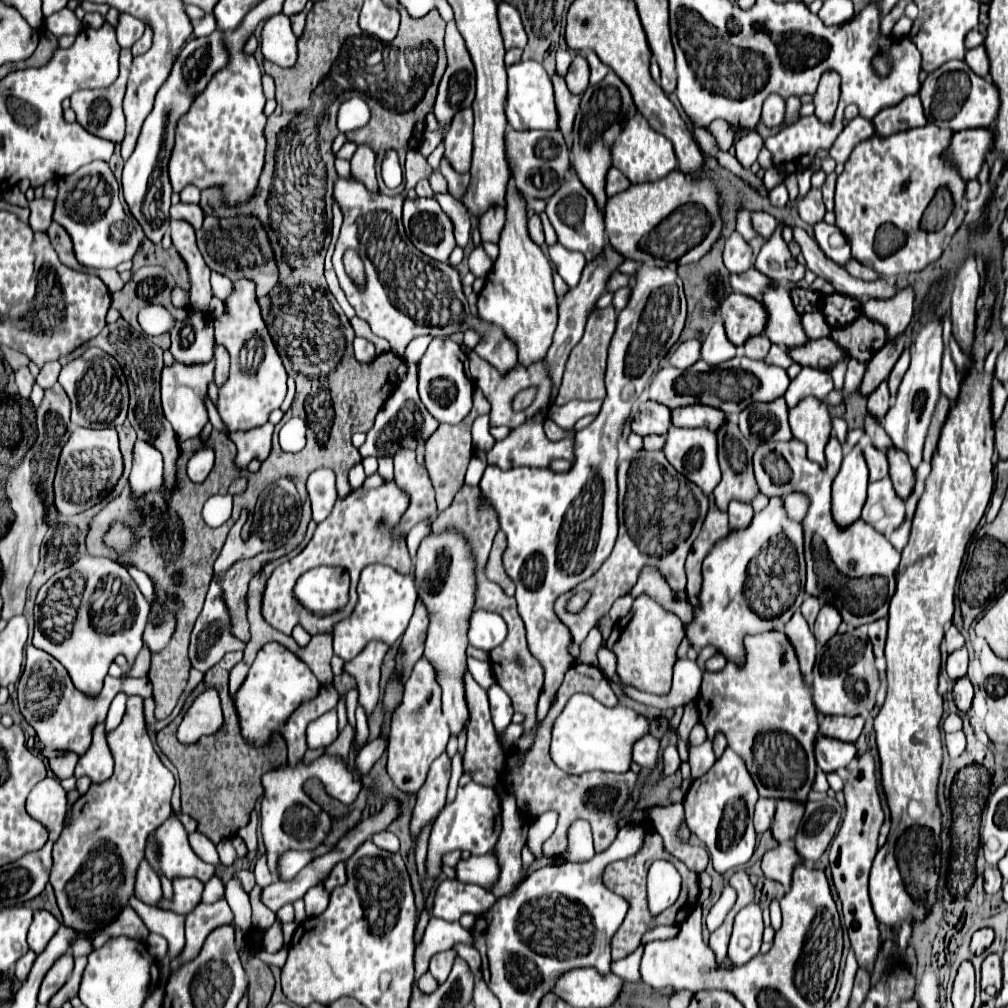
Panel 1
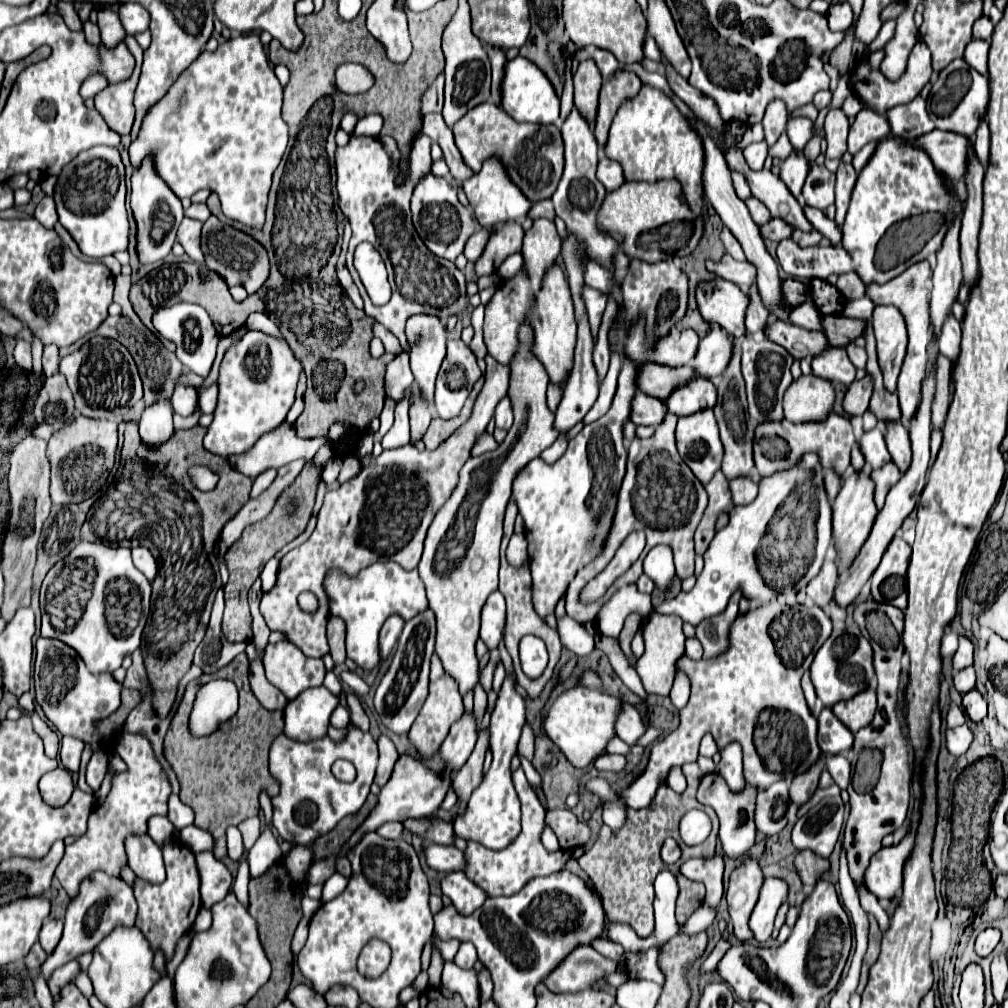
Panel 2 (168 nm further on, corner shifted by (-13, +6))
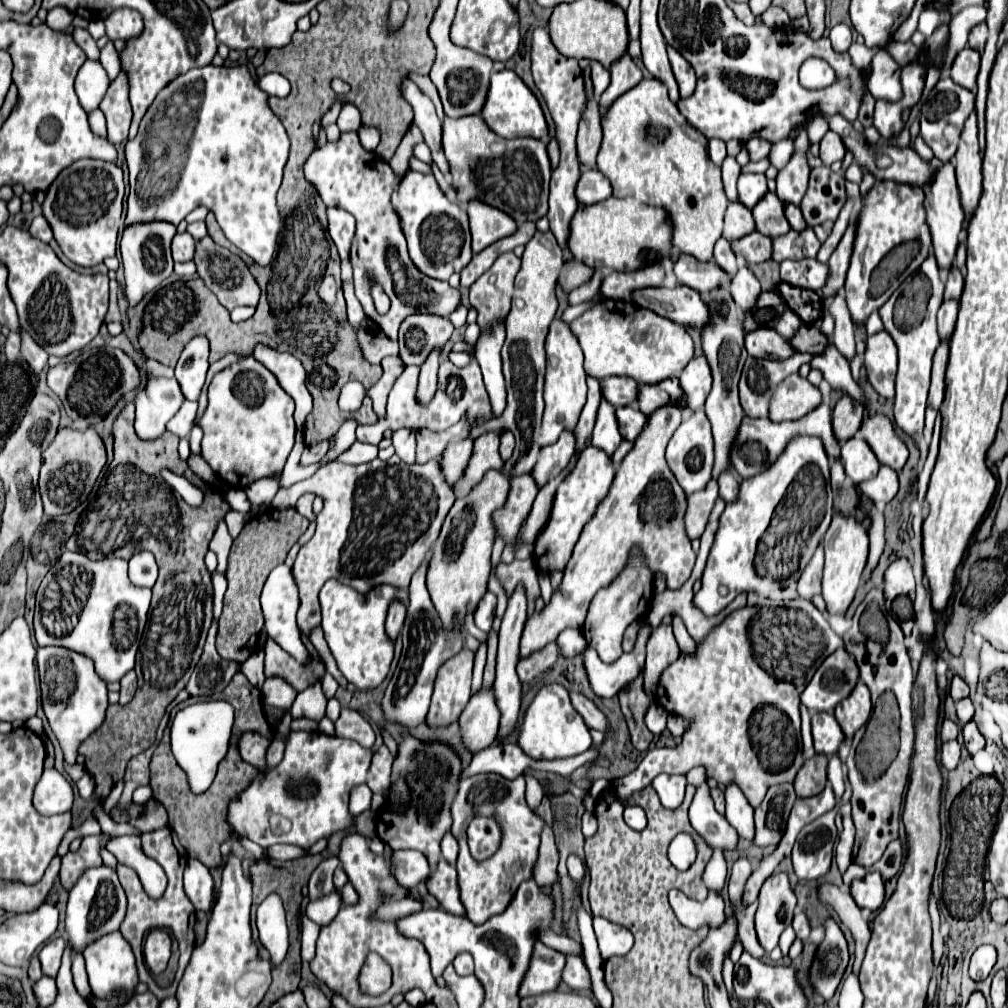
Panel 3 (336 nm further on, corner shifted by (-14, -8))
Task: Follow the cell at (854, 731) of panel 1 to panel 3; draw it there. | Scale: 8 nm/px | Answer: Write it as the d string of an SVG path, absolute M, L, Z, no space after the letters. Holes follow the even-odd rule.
M863 682L855 686L849 698L845 698L837 708L835 708L835 720L839 722L843 734L847 740L855 736L859 728L865 726L865 722L871 716L871 694Z

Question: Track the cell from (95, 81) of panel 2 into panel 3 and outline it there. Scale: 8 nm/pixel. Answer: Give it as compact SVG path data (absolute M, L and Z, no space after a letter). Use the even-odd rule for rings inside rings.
M85 60L85 64L81 66L81 70L77 74L75 90L77 90L77 96L79 96L83 110L87 114L99 108L103 94L107 94L109 82L111 80L109 80L109 76L99 60Z

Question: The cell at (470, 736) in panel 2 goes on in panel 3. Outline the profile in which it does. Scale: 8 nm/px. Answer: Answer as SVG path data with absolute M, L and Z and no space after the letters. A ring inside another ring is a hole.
M493 692L475 694L459 718L461 740L465 748L475 754L493 744L499 728L499 710Z

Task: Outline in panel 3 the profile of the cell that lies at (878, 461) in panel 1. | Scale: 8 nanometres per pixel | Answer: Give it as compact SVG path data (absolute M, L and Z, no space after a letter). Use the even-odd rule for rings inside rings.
M855 434L841 446L841 462L849 480L855 484L865 482L867 478L875 478L881 466L875 458L875 452L869 450L867 442L863 442L863 434Z

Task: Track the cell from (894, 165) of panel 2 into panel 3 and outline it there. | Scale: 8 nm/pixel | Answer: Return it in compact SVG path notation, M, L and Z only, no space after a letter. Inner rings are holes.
M875 182L875 186L865 194L859 208L859 226L855 232L855 246L851 254L851 264L847 270L845 280L845 292L847 292L847 306L851 312L851 318L855 324L861 324L869 318L869 314L877 308L881 308L889 294L873 298L869 294L869 278L873 268L879 264L879 260L897 244L907 240L921 240L921 252L913 260L913 268L919 270L923 260L931 254L933 242L931 232L927 226L927 212L923 210L923 188L919 186L907 186L899 182Z

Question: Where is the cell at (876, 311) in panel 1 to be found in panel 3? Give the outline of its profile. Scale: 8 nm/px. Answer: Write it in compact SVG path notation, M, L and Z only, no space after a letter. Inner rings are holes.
M881 330L867 338L865 368L867 368L871 386L879 392L879 396L893 400L895 398L895 374L897 374L897 350L887 330Z

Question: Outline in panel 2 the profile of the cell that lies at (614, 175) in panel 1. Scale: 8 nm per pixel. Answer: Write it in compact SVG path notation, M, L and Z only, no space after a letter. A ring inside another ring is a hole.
M600 158L596 178L602 182L606 192L612 192L614 188L618 188L624 182L620 164L614 164L614 160L606 160L606 158Z

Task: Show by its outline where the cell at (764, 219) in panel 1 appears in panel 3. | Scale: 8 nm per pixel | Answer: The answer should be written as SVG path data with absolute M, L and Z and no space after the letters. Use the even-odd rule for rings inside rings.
M729 204L725 212L725 228L723 236L727 240L739 240L755 230L755 220L751 218L751 210L743 204Z

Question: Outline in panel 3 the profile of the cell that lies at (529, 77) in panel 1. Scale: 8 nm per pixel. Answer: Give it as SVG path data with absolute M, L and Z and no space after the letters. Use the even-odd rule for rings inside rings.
M503 70L493 74L487 102L483 106L483 118L489 124L489 128L503 138L531 136L531 138L549 142L549 128L547 128L547 120L543 116L541 104L535 98L535 94L527 88L527 84L513 70Z

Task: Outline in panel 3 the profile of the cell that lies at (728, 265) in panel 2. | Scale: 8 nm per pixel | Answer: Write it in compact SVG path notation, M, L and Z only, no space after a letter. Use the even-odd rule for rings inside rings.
M689 254L679 256L673 272L675 272L679 284L689 286L689 288L697 290L699 294L707 294L707 290L715 290L715 286L725 286L727 282L731 282L727 272L719 270L715 260L699 262L699 260L691 258Z

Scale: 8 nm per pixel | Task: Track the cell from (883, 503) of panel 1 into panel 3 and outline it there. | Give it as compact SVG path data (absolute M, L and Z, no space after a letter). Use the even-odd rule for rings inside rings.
M881 466L879 474L877 474L875 478L871 478L871 480L863 482L859 488L861 488L861 492L863 492L865 496L869 496L869 498L875 502L875 506L877 506L879 510L885 510L885 506L887 506L887 504L897 496L897 492L899 492L897 472L891 470L891 468L887 468L887 466Z

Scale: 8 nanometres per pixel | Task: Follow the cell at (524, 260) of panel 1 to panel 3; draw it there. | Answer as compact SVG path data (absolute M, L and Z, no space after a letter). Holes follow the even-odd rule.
M553 318L545 340L545 350L547 350L547 376L545 376L545 414L541 424L541 446L553 444L565 428L575 428L587 396L583 352L579 350L579 342L575 342L575 334L571 334L569 324L563 322L561 318Z

